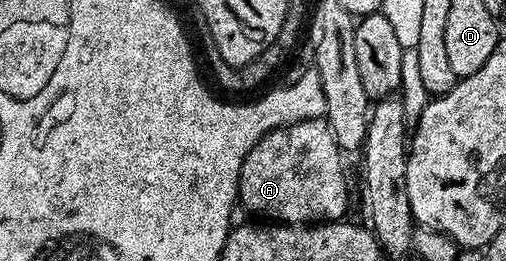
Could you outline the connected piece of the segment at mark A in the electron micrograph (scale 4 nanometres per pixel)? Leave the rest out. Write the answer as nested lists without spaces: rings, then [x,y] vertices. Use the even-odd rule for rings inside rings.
[[[319,119],[317,121],[297,121],[291,125],[285,125],[279,129],[273,129],[268,135],[261,137],[256,143],[256,147],[252,147],[252,151],[248,151],[248,155],[242,164],[242,170],[239,175],[238,198],[240,205],[247,209],[250,213],[255,213],[255,218],[268,218],[274,223],[329,223],[331,221],[340,221],[347,216],[346,208],[350,205],[350,185],[346,182],[346,169],[342,166],[344,160],[343,154],[338,148],[336,139],[332,135],[330,126],[326,124],[325,120]]]

